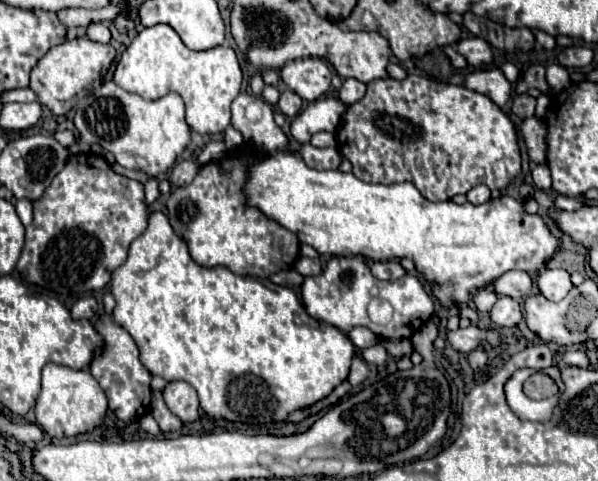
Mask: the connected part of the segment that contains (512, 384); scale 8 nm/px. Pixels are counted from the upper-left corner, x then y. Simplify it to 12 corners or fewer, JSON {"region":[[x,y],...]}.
{"region":[[514,370],[506,402],[522,420],[548,422],[558,396],[530,400],[522,384],[536,370]]}

